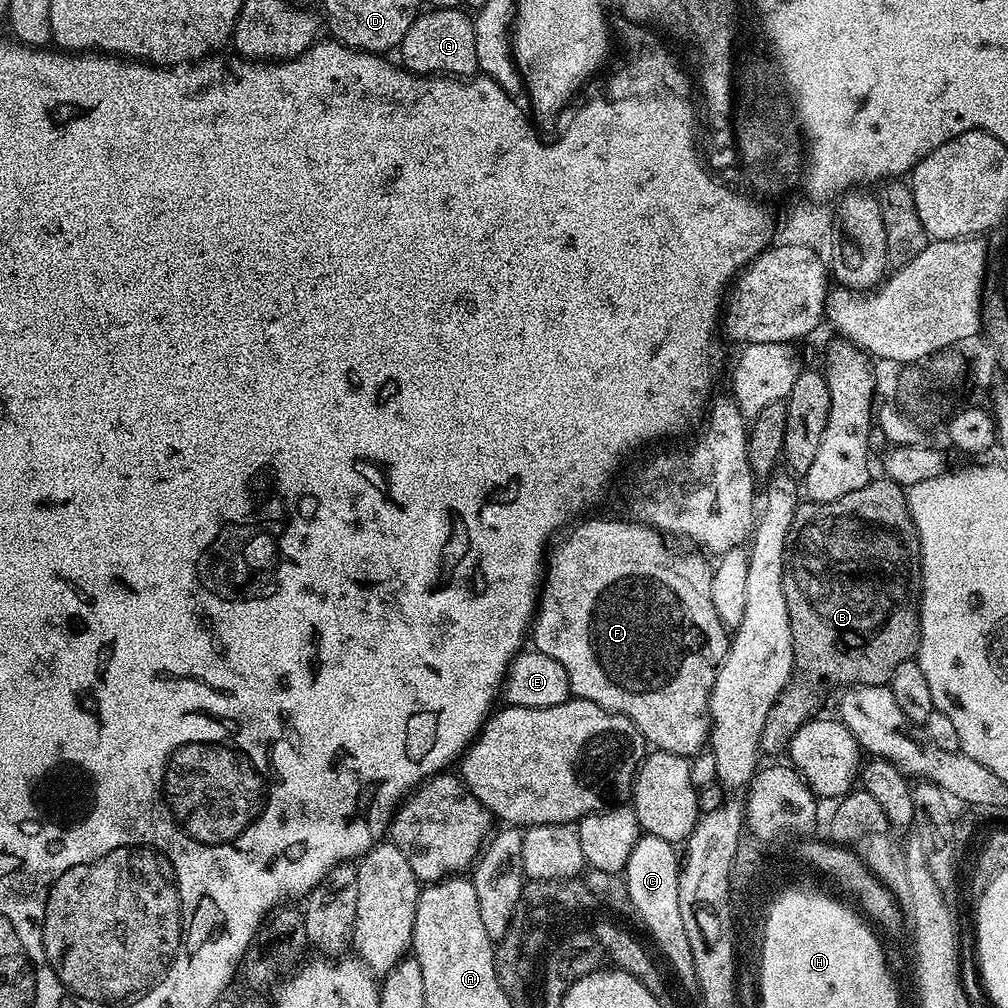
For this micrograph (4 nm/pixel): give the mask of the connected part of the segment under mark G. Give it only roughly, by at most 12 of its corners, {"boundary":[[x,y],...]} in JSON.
{"boundary":[[421,11],[398,49],[418,76],[478,72],[473,17]]}

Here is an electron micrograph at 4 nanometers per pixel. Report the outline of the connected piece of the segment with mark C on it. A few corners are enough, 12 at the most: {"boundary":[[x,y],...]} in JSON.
{"boundary":[[641,835],[622,873],[639,923],[689,986],[673,841]]}

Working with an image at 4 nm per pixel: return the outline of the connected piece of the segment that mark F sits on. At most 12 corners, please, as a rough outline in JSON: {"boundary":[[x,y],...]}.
{"boundary":[[650,524],[551,545],[530,629],[653,749],[709,743],[713,565]]}

